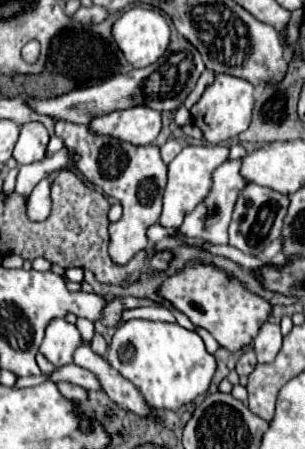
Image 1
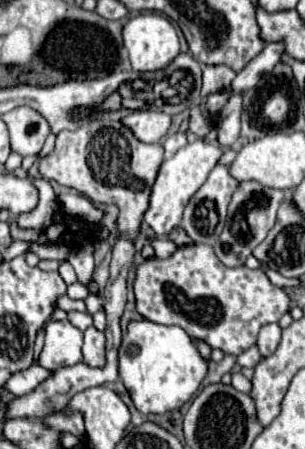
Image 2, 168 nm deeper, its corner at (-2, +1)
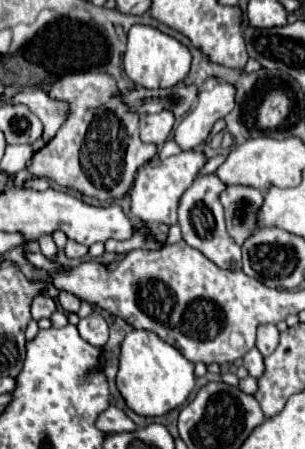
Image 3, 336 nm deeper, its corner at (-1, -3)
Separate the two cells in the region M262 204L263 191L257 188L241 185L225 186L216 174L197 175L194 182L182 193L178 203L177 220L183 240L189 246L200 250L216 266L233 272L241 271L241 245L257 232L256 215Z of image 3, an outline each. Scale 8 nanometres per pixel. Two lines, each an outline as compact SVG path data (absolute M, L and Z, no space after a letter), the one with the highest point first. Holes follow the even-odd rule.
M216 174L197 175L182 193L178 203L177 220L184 242L196 248L216 266L233 272L241 271L241 245L236 244L227 231L224 208L219 196L226 186Z
M230 185L219 196L229 236L242 245L257 232L256 215L263 204L263 191L250 186Z

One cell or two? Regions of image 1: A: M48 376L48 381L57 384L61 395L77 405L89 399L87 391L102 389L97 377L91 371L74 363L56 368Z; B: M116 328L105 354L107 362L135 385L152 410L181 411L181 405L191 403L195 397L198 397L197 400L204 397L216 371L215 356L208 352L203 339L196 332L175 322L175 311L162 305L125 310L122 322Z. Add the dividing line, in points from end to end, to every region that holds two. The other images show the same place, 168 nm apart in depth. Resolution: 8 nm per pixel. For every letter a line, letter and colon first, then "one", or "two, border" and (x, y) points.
A: two, border (56, 383), (67, 381), (82, 386), (87, 390)
B: two, border (122, 322), (129, 318), (174, 322)

